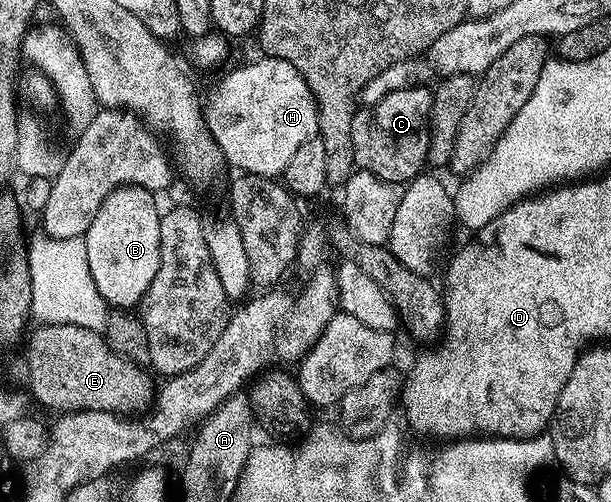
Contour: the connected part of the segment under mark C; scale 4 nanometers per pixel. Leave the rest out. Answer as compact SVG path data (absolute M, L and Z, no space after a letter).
M411 86L395 92L386 92L371 108L359 107L352 118L352 150L355 165L363 172L376 174L376 178L393 184L407 185L427 167L426 155L430 141L430 112L426 106L432 106L433 91L428 87Z

